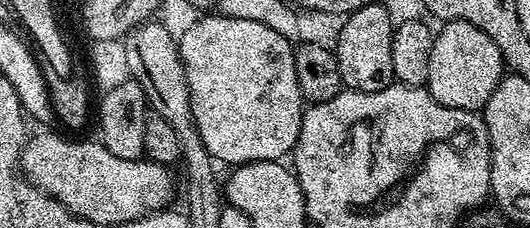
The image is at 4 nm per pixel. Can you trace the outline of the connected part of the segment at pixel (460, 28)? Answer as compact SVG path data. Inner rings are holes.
M445 21L435 33L433 51L429 51L429 79L427 92L445 107L481 111L489 103L489 95L497 91L505 76L505 62L497 43L473 27L473 23L464 21Z

